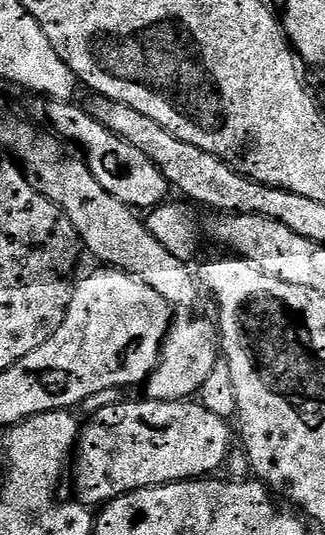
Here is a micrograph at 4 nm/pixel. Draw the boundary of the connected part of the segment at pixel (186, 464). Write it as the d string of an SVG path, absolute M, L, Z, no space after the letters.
M126 398L119 405L105 406L103 410L99 410L92 416L86 417L85 423L82 425L79 433L79 443L76 444L73 453L73 472L75 468L75 496L74 499L80 504L88 506L102 506L108 504L109 501L115 500L118 496L124 496L130 492L136 492L142 488L156 488L162 484L178 484L184 480L197 480L206 477L208 474L215 474L219 467L221 469L228 463L228 457L233 451L231 445L231 436L233 440L233 428L226 419L218 417L217 414L210 413L203 403L196 402L194 399L185 400L149 400L140 398L140 400L132 400Z

